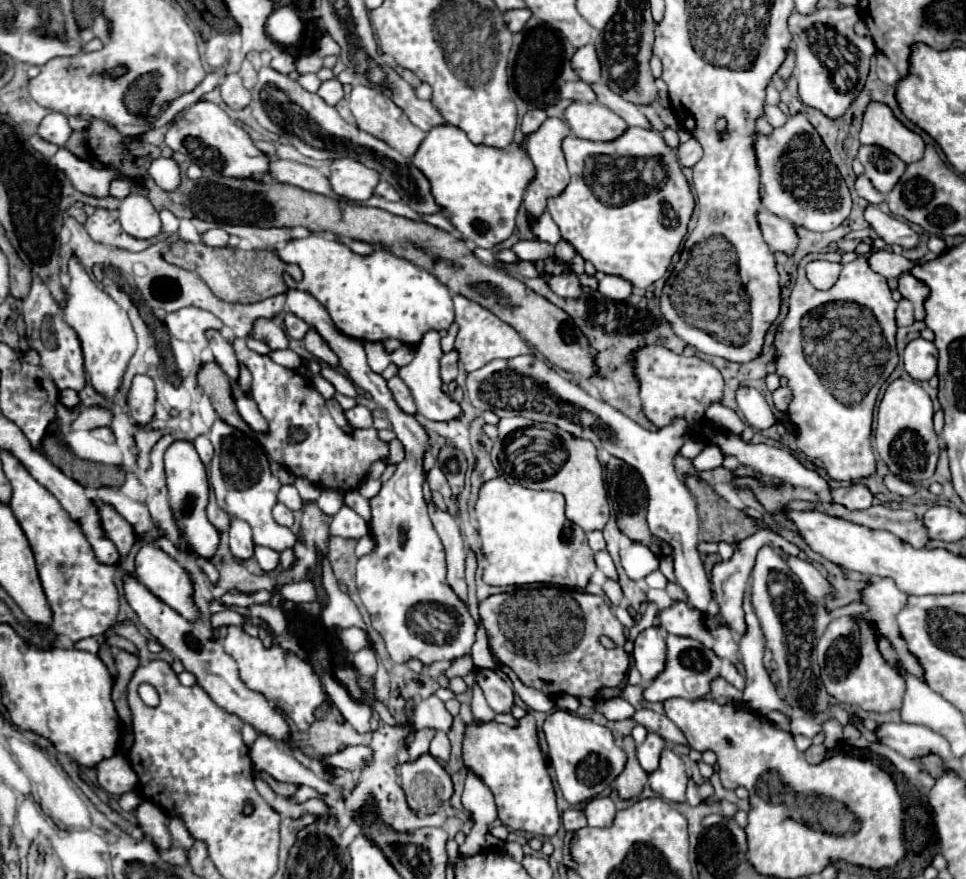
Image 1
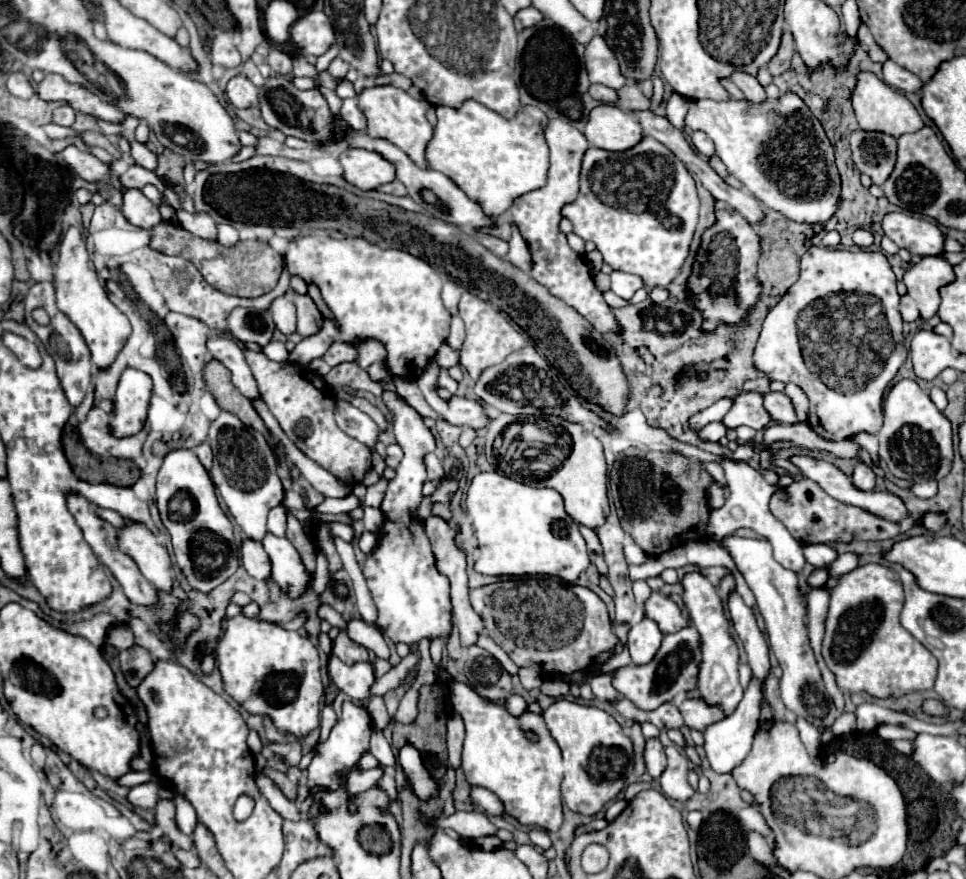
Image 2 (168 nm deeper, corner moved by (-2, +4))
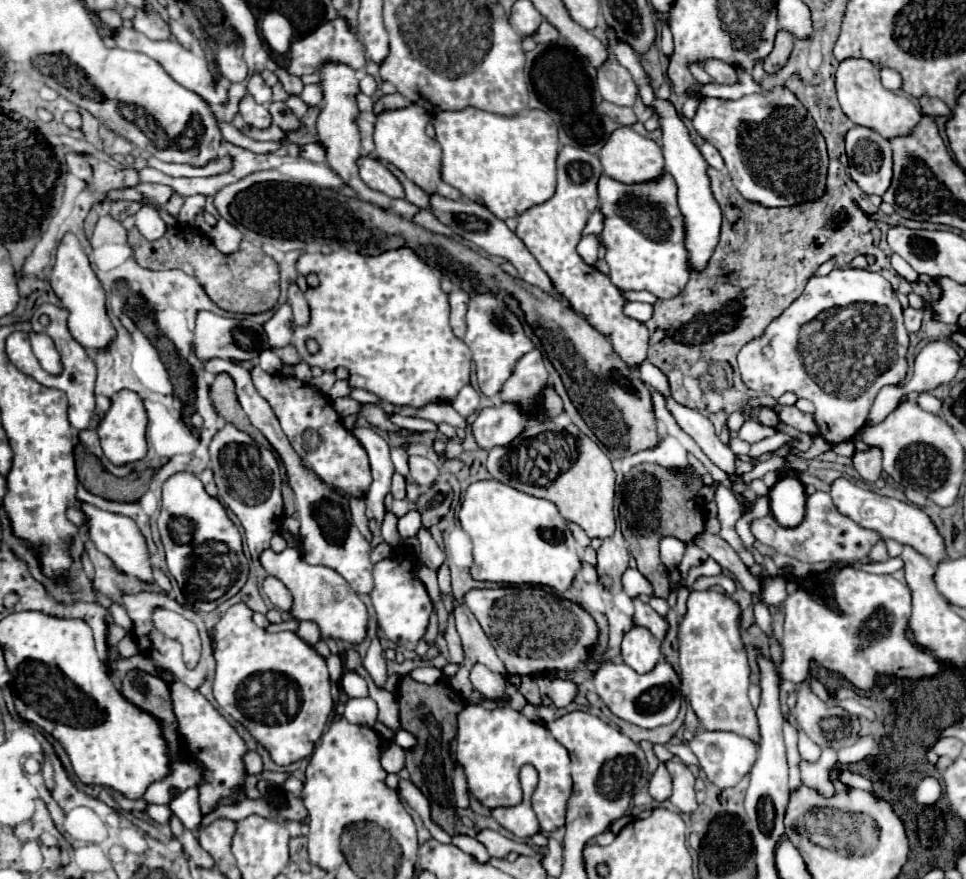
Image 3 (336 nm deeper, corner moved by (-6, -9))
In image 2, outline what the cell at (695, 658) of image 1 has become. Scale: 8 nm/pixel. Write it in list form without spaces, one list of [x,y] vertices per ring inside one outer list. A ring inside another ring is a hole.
[[[690,623],[686,629],[670,633],[662,639],[662,645],[656,657],[646,665],[628,665],[614,673],[612,685],[622,693],[622,697],[630,699],[640,709],[656,709],[662,703],[672,701],[678,693],[686,693],[696,689],[698,685],[698,665],[702,663],[702,641],[698,641],[698,631]]]

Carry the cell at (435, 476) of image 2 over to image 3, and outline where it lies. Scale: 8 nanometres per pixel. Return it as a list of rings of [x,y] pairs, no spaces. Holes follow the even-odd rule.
[[[410,456],[410,476],[420,484],[420,486],[432,486],[436,476],[438,476],[438,466],[432,464],[428,458],[422,456]]]

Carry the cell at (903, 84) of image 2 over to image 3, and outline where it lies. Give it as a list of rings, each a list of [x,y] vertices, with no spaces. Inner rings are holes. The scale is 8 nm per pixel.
[[[922,96],[920,98],[920,110],[926,116],[950,116],[950,106],[946,102],[942,102],[940,98],[928,98]]]

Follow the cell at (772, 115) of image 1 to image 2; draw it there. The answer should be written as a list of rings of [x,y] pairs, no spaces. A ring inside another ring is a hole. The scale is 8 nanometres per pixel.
[[[734,73],[732,75],[732,81],[744,91],[744,95],[746,95],[746,99],[748,101],[754,101],[756,105],[758,103],[762,103],[762,101],[768,101],[768,95],[766,95],[766,91],[764,91],[764,87],[758,83],[758,79],[756,77],[752,77],[752,75],[748,75],[748,73]]]

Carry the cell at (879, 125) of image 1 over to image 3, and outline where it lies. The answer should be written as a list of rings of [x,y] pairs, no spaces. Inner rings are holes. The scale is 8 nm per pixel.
[[[850,58],[838,66],[838,70],[836,70],[836,96],[838,96],[842,112],[854,124],[868,126],[888,140],[896,138],[896,136],[910,134],[912,128],[922,118],[922,114],[914,106],[914,102],[910,102],[906,96],[898,96],[898,94],[894,94],[882,86],[880,72],[868,60]]]

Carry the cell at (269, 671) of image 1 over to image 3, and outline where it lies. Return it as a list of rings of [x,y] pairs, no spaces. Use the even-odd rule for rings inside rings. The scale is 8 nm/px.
[[[240,602],[228,608],[212,630],[216,660],[214,698],[260,742],[278,766],[312,754],[332,714],[330,676],[326,660],[294,632],[268,632],[252,620],[252,610]]]

